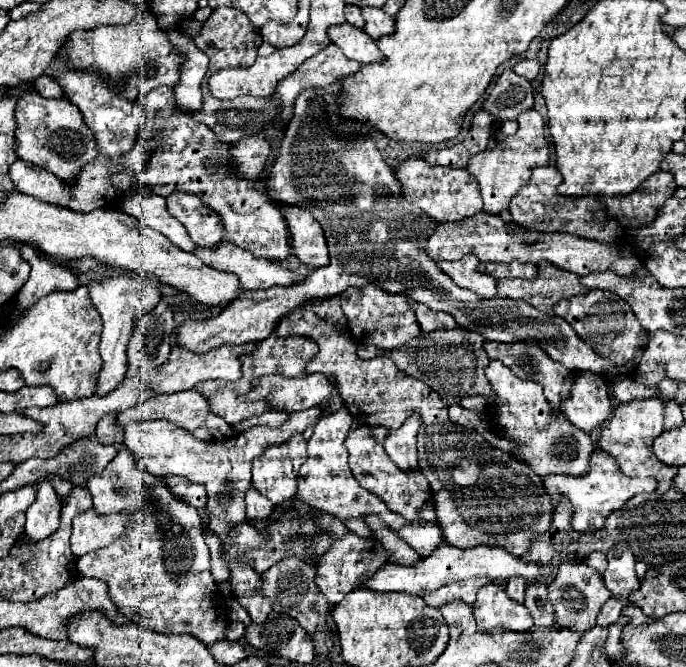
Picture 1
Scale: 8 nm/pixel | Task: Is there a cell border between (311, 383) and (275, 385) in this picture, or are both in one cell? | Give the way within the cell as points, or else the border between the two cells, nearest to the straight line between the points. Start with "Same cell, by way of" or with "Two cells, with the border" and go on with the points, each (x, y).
Same cell, by way of (312, 386), (305, 386)

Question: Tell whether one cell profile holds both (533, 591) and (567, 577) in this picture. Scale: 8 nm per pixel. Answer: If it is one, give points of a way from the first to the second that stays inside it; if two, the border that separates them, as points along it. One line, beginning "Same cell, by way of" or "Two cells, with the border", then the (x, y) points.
Two cells, with the border (547, 586), (548, 600), (550, 600), (550, 602), (552, 603), (556, 615), (555, 625)

